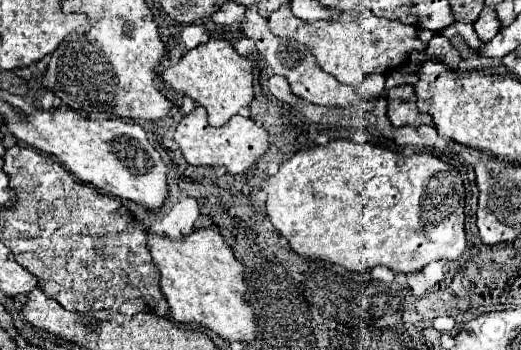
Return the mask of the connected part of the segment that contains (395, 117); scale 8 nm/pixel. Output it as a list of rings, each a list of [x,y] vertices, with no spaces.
[[[399,85],[387,93],[387,117],[395,127],[403,125],[431,125],[429,117],[421,117],[415,105],[417,97],[411,85]]]

